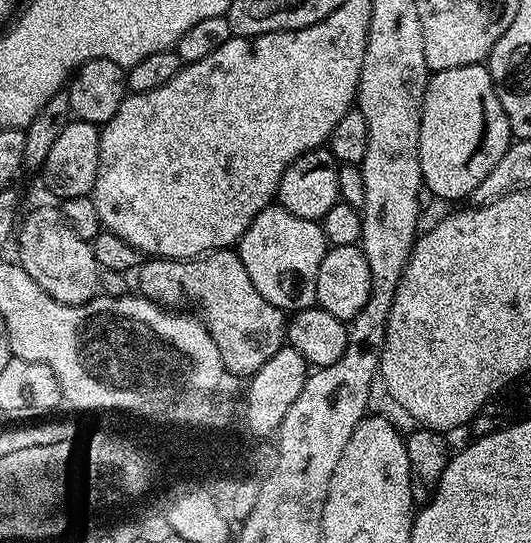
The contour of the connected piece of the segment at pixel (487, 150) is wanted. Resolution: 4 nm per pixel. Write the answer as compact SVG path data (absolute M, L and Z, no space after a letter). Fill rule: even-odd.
M485 65L431 73L422 101L418 155L425 189L431 190L435 199L469 199L480 180L500 164L500 156L504 156L511 141L508 116Z

